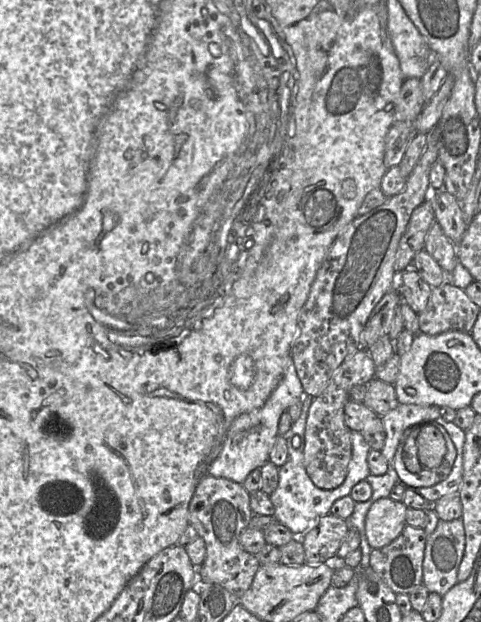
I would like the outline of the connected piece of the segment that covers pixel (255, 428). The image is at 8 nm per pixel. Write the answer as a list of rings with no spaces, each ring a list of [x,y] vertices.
[[[290,358],[285,374],[263,406],[243,413],[230,425],[221,450],[208,468],[208,474],[215,478],[226,478],[243,484],[247,476],[256,468],[261,468],[269,460],[271,448],[278,435],[281,414],[296,400],[302,399],[304,389],[297,375],[293,358]]]

